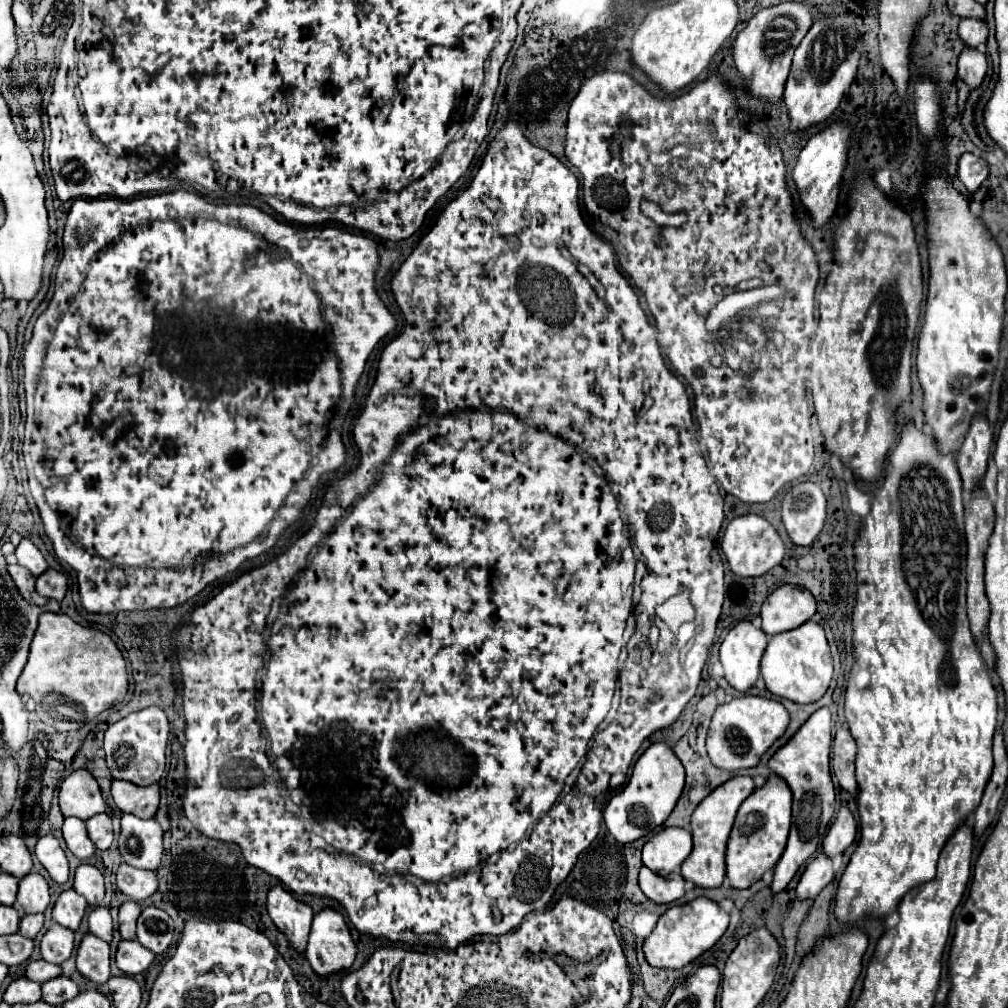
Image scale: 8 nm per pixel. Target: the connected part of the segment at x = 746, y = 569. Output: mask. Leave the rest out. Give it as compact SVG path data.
M749 513L749 515L741 515L741 517L733 519L727 525L725 535L721 539L721 551L725 553L729 567L735 575L739 575L739 577L761 577L767 571L771 571L775 565L781 563L781 559L785 555L785 545L769 521L765 521L759 515Z

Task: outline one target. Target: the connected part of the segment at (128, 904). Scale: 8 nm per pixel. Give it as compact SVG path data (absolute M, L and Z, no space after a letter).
M125 901L119 909L119 933L123 939L135 939L135 923L141 915L141 905L135 901Z

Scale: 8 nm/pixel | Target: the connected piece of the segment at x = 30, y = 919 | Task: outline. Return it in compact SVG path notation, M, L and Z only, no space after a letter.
M25 915L19 923L19 933L29 939L35 939L41 929L43 929L43 915Z

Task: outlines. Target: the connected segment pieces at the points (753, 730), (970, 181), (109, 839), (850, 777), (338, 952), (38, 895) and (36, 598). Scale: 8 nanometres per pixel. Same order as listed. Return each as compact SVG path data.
M755 695L735 697L733 701L717 707L707 733L707 753L713 765L727 771L755 767L761 755L785 733L787 725L789 725L789 713L783 707L783 703Z
M965 153L959 159L959 169L957 169L957 179L965 185L965 189L969 193L975 193L985 179L989 177L989 165L983 157L973 155L973 153Z
M107 813L95 815L91 819L85 821L87 825L87 833L89 839L95 843L97 849L109 849L113 843L113 825L111 825L111 817Z
M841 725L835 733L833 743L833 773L837 775L839 785L847 793L857 793L857 779L855 779L855 739L851 737L847 725Z
M323 909L315 915L309 933L305 959L319 977L329 977L339 971L351 969L355 961L355 943L341 913Z
M29 873L19 881L17 903L23 913L43 913L49 905L49 885L39 873Z
M9 565L7 567L9 575L13 577L17 589L21 589L21 595L29 601L29 603L37 603L37 605L45 605L47 599L41 597L37 591L35 591L35 577L31 575L31 571L27 571L25 567L21 565Z

